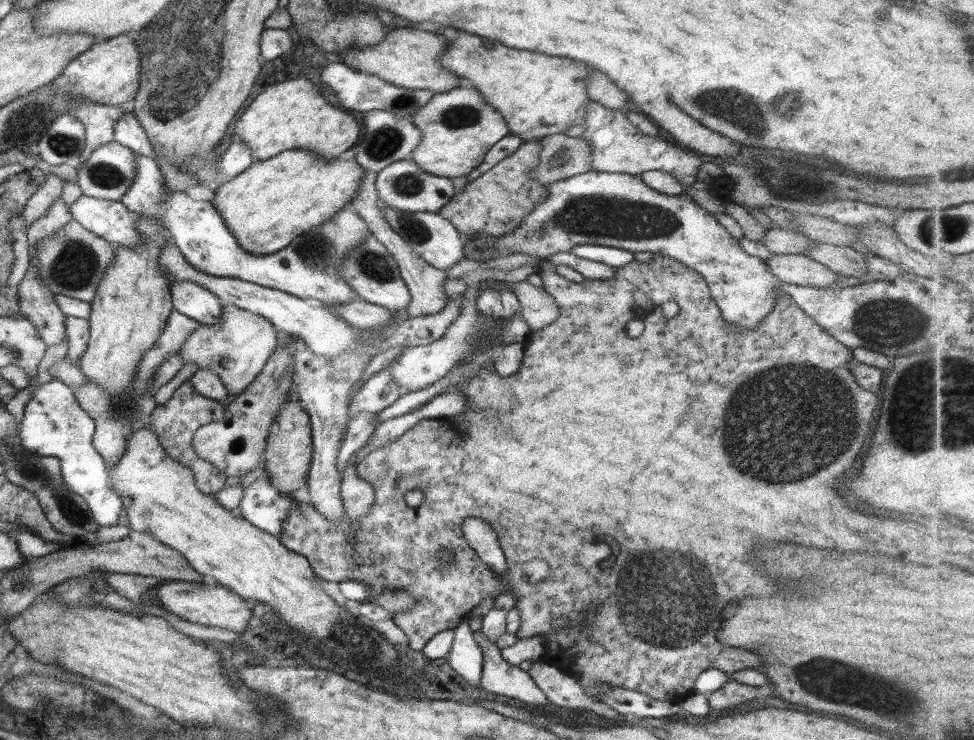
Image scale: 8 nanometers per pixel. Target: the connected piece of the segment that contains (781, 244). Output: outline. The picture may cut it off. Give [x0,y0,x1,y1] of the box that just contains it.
[760,227,815,255]

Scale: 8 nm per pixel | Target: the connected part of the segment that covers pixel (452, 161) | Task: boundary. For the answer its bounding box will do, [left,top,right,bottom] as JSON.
[409,86,510,179]

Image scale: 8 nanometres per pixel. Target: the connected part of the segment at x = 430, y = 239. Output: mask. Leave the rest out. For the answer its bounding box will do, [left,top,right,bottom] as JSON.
[380,203,465,272]

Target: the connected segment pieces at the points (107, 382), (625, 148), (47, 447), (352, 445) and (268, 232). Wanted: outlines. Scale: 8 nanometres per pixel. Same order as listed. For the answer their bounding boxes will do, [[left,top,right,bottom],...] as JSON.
[[78,215,172,416],[579,101,703,186],[19,379,121,547],[335,413,379,477],[209,149,365,254]]

